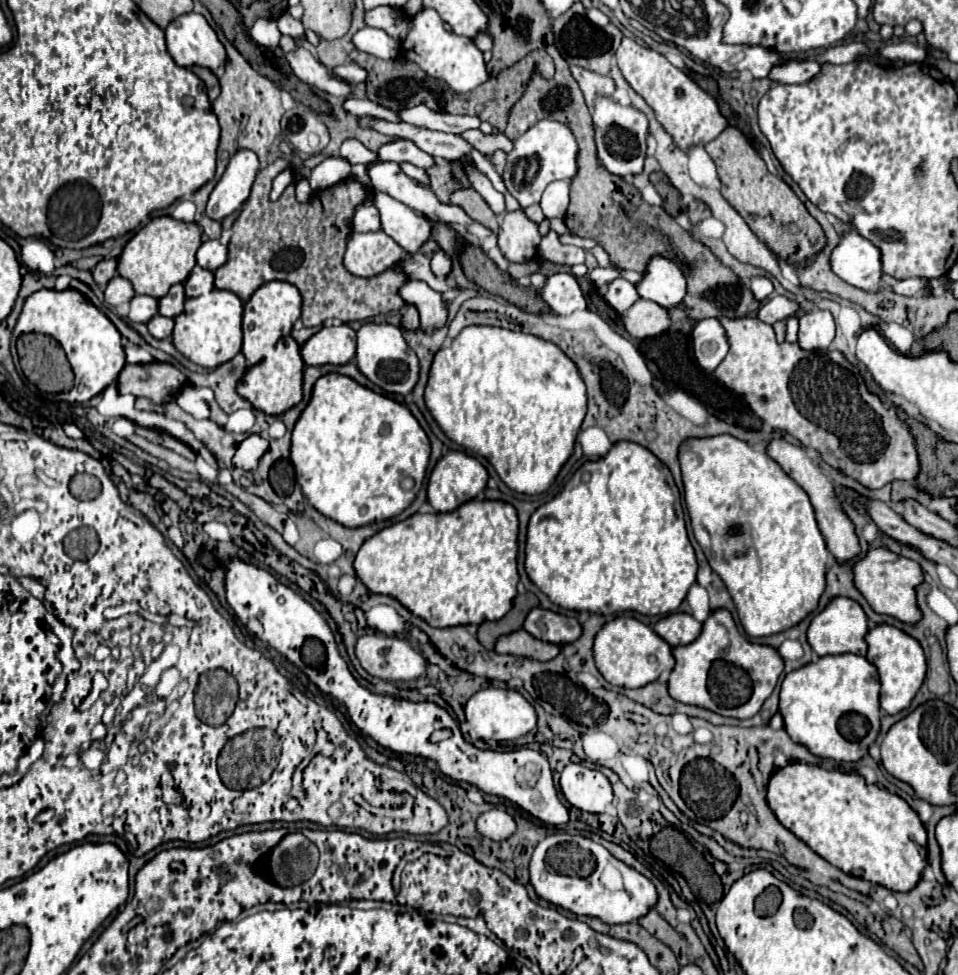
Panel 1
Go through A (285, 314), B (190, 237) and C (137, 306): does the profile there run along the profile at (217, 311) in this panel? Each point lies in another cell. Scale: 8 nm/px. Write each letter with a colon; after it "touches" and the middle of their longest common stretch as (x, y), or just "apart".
A: touches (241, 328)
B: apart
C: apart

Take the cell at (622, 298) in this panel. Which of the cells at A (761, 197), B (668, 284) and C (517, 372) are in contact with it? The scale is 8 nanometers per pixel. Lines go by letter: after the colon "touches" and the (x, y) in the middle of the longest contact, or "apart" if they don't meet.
A: apart
B: touches (637, 290)
C: apart

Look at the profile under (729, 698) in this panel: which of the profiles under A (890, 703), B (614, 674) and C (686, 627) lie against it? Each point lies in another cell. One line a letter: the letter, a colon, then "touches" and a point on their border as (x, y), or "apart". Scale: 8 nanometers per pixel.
A: apart
B: touches (674, 660)
C: touches (693, 640)

